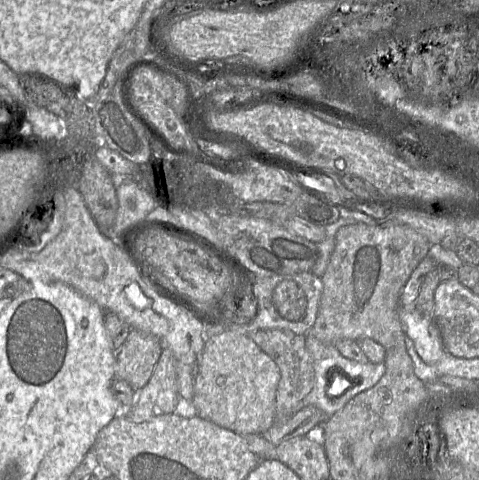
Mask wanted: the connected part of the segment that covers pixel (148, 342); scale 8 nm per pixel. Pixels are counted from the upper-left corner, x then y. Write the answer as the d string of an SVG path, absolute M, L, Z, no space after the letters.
M131 329L116 353L116 376L140 391L151 378L162 352L160 339L152 334Z

